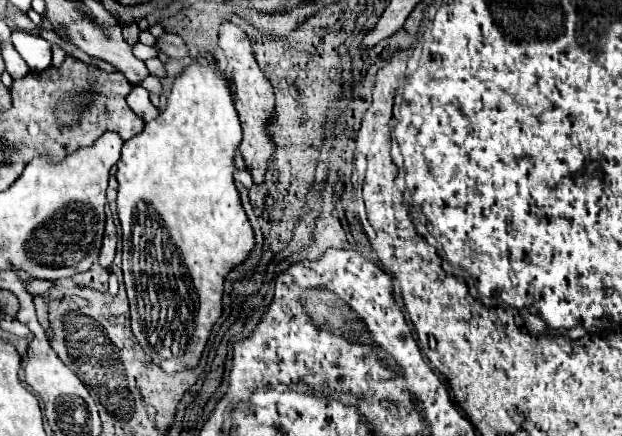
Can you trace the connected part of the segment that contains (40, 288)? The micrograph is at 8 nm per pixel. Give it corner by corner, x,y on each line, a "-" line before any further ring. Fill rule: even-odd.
32,279
30,283
24,283
24,285
26,285
28,293
44,295
44,293
48,293
48,291
50,291
50,287
52,287
54,283
50,283
50,281
40,281
40,279

